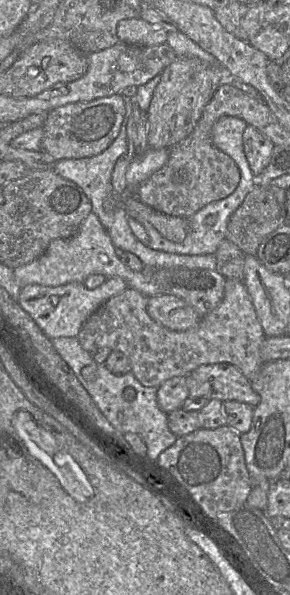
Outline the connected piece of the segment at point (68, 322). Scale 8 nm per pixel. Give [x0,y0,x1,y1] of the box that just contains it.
[18,277,127,339]

